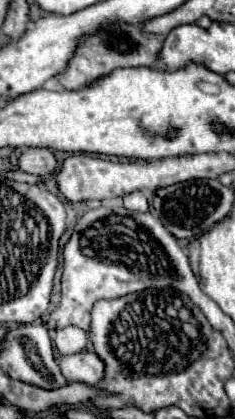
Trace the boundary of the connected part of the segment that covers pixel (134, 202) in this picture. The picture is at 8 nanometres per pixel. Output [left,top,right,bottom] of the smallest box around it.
[123,192,149,212]

